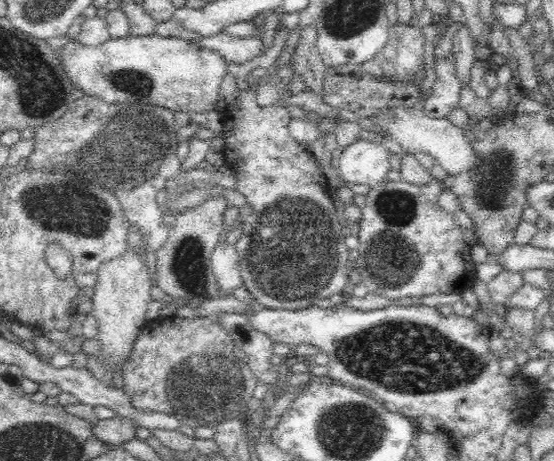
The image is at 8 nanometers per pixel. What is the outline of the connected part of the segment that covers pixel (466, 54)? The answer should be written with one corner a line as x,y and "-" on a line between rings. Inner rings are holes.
466,23
461,24
453,37
455,54
455,75
462,84
469,86
471,67
477,60
474,54
474,37
471,35

